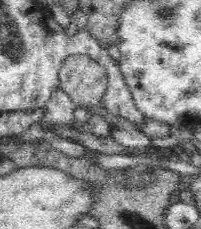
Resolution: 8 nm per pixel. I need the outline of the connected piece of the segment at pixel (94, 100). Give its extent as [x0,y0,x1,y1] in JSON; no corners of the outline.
[59,55,108,107]

